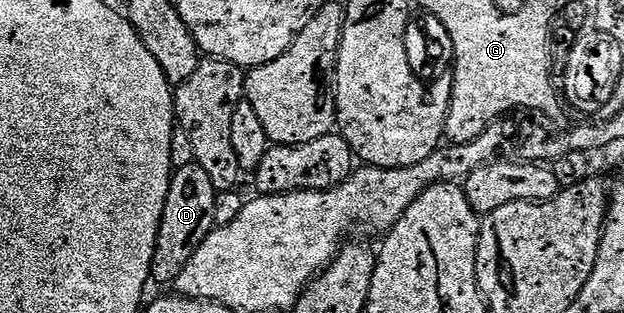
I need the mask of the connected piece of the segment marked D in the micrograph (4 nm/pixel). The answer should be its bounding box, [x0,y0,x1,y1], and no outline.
[150,164,219,283]

